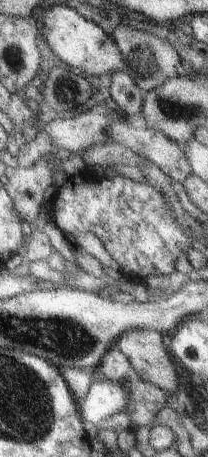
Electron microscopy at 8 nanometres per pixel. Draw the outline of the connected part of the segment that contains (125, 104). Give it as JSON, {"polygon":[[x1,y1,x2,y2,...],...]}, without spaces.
{"polygon":[[122,71,111,74,111,83,107,91,109,98,124,116,137,114,140,111,146,93]]}

